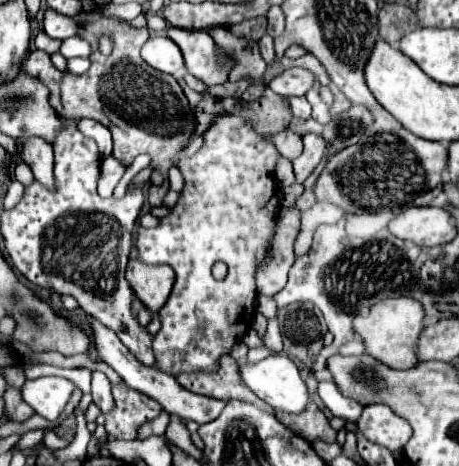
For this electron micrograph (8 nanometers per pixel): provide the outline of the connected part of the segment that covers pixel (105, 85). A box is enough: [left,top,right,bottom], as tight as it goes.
[23,19,195,207]

